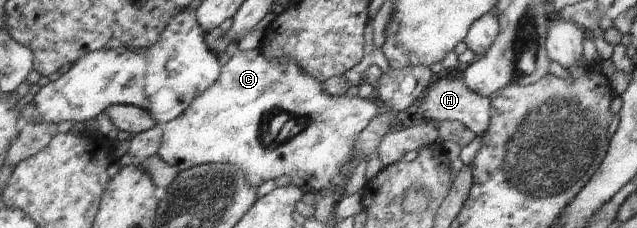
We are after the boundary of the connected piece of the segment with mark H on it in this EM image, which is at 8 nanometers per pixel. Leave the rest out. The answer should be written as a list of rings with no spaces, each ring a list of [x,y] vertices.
[[[442,77],[434,85],[431,85],[421,100],[420,109],[426,121],[433,123],[440,121],[461,121],[470,129],[473,129],[478,136],[490,127],[492,117],[492,102],[489,97],[473,92],[461,79]]]

